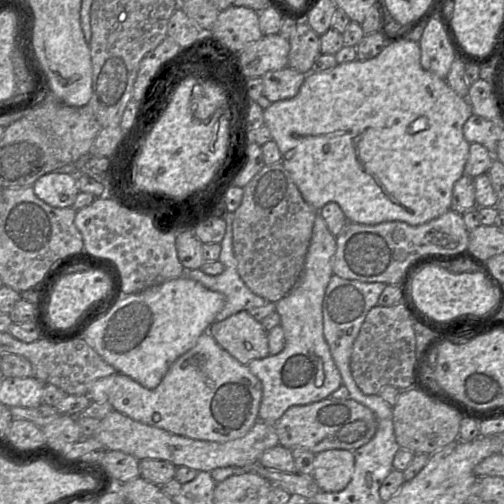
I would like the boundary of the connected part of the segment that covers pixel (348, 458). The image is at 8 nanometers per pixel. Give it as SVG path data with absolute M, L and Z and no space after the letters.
M330 449L315 455L313 479L320 491L340 492L351 481L354 472L354 452Z

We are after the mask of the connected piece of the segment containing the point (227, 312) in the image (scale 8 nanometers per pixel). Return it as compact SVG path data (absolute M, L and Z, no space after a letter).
M228 212L225 217L226 231L220 243L221 252L218 259L224 265L223 273L208 275L200 268L185 273L187 277L201 283L207 289L222 293L225 296L225 305L216 315L216 322L240 311L249 311L269 303L266 299L254 294L238 273L238 264L233 251L233 219L233 212Z

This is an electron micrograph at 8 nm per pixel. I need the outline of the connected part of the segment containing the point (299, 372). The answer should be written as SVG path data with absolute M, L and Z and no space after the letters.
M318 211L302 273L290 292L275 303L276 312L281 317L280 325L285 333L285 347L277 355L255 359L247 365L262 384L259 421L275 423L291 406L329 398L342 385L341 374L323 332L323 300L334 274L335 252L336 236L329 231Z

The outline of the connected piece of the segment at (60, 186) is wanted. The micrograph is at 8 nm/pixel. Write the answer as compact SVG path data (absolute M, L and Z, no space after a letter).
M59 172L41 176L33 189L39 199L56 208L72 207L80 192L75 175Z

